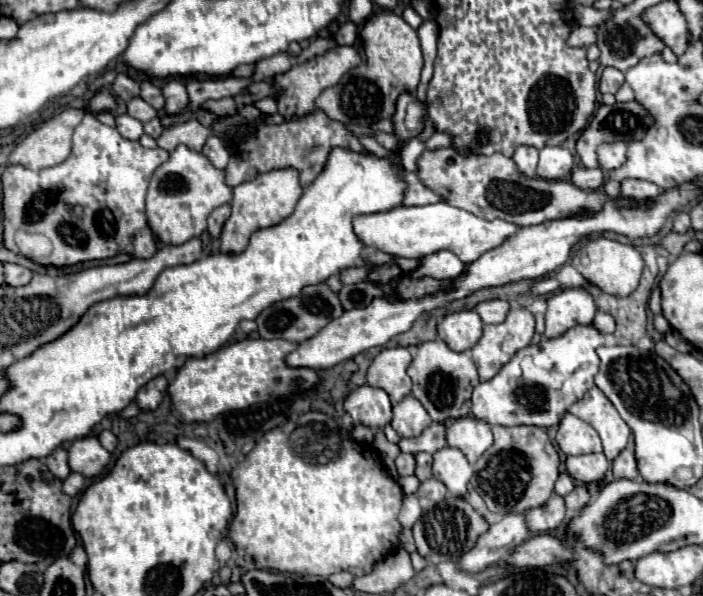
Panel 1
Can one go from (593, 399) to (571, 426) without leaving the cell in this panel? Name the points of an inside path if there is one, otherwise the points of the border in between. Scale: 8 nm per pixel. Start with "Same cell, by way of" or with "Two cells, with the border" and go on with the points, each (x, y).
Two cells, with the border (568, 413), (577, 416), (580, 420), (584, 420), (584, 422), (590, 424), (598, 432), (602, 441), (603, 453)

